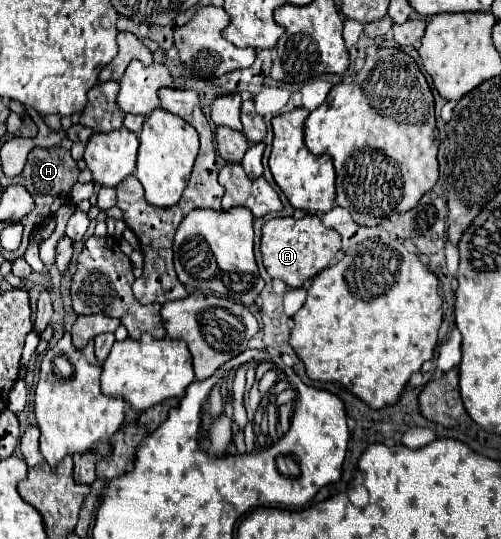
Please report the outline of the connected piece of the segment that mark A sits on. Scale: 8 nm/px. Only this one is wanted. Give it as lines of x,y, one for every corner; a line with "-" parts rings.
305,215
303,219
295,219
295,217
275,217
269,219
263,225
263,237
261,237
261,253
263,253
263,263
265,269
271,277
283,279
289,287
303,287
305,281
313,279
317,273
321,273
323,269
327,269
333,261
335,255
341,249
341,235
335,229
329,229
323,225
323,221
317,215

